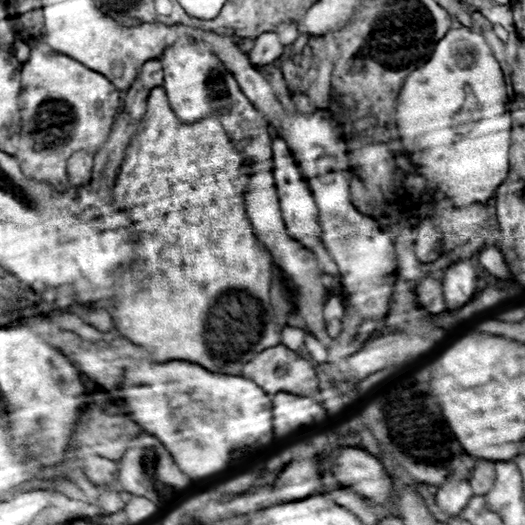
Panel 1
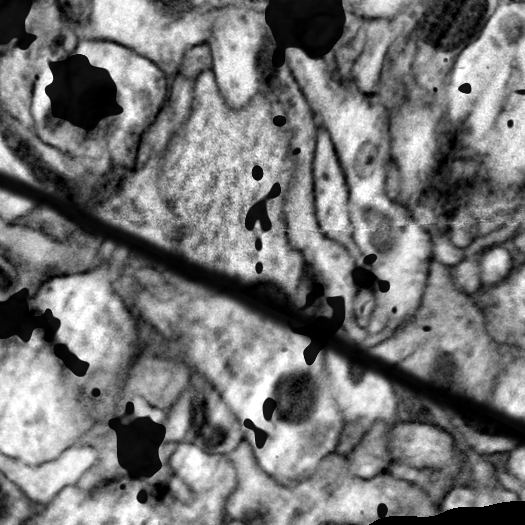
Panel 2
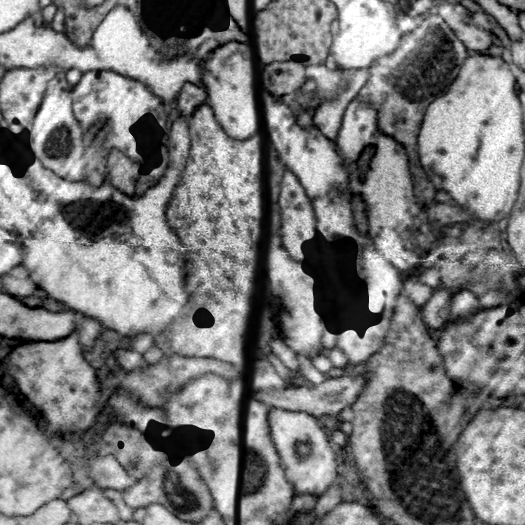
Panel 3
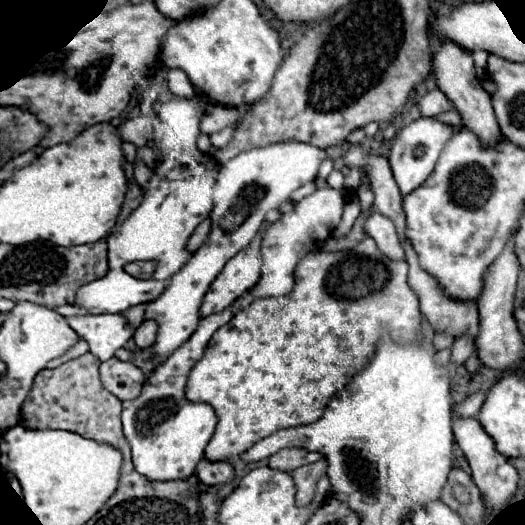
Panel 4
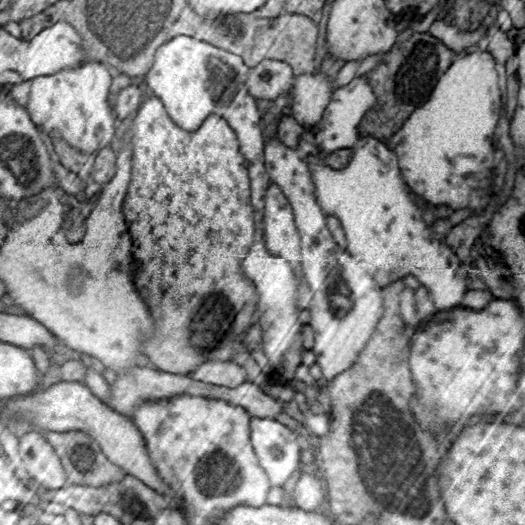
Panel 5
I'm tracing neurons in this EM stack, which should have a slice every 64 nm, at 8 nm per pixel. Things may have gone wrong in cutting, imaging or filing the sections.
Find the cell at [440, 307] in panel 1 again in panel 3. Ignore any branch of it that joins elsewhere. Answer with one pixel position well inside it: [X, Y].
[436, 314]

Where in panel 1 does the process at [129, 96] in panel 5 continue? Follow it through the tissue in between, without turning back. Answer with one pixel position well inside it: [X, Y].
[152, 75]

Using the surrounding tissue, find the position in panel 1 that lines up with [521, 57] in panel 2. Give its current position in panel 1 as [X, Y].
[474, 82]

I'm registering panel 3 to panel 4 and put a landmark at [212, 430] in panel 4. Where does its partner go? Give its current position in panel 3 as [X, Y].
[223, 120]

